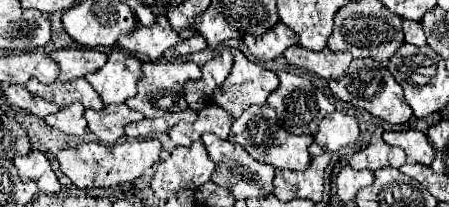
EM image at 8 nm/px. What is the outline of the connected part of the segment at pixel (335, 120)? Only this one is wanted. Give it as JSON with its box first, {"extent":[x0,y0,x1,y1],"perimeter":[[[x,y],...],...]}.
{"extent":[310,112,358,156],"perimeter":[[[332,112],[328,118],[320,122],[318,134],[314,136],[314,144],[310,146],[312,156],[320,156],[324,152],[336,152],[340,148],[352,146],[358,140],[358,122],[352,116],[342,112]]]}

